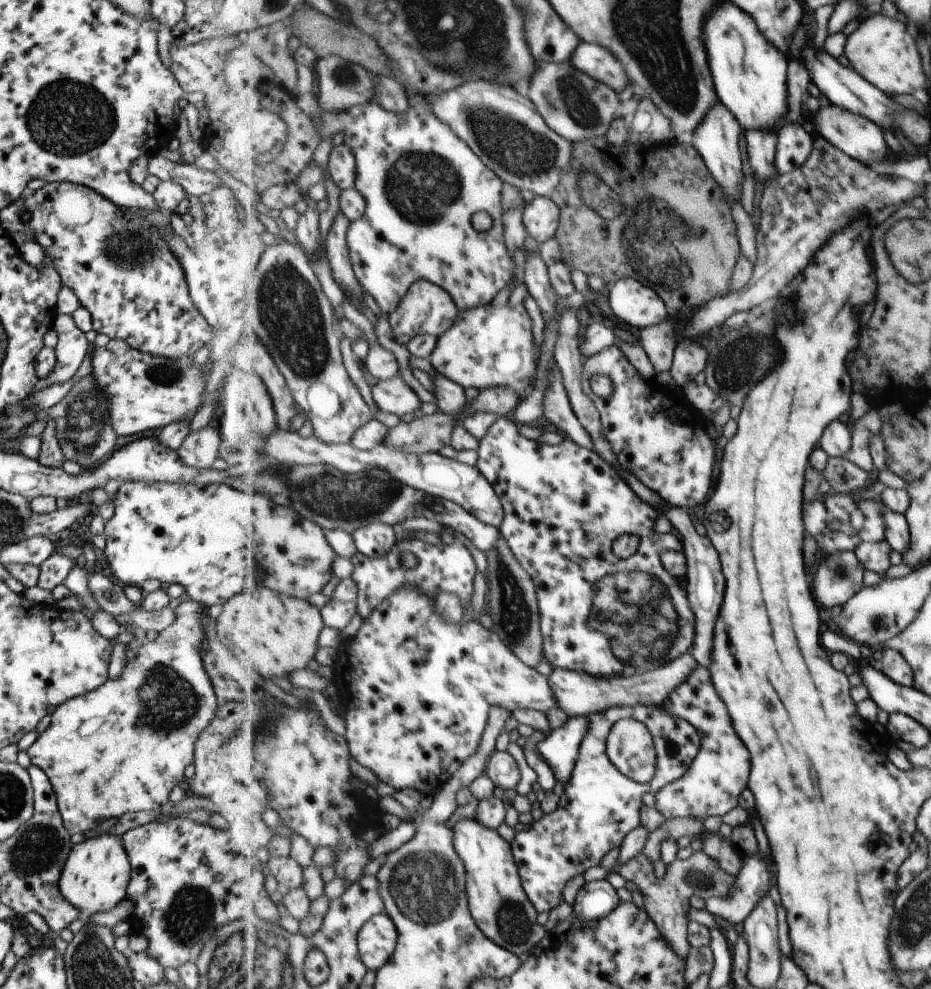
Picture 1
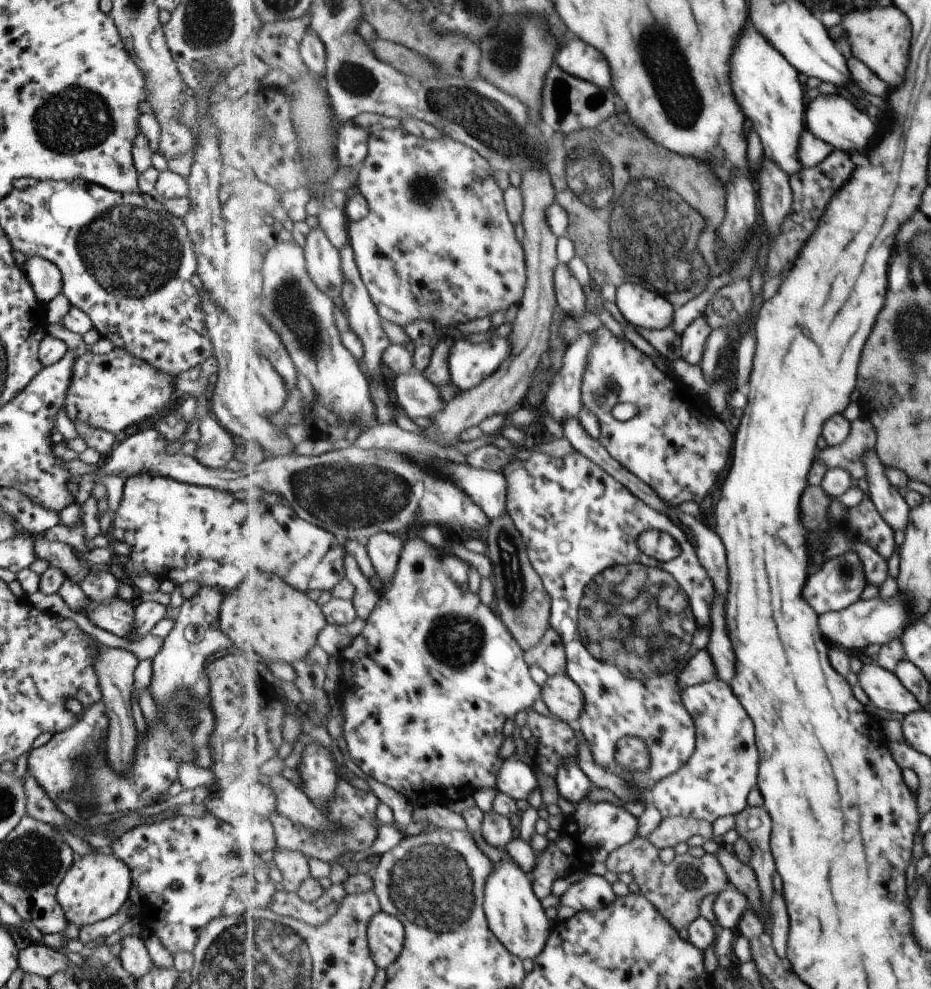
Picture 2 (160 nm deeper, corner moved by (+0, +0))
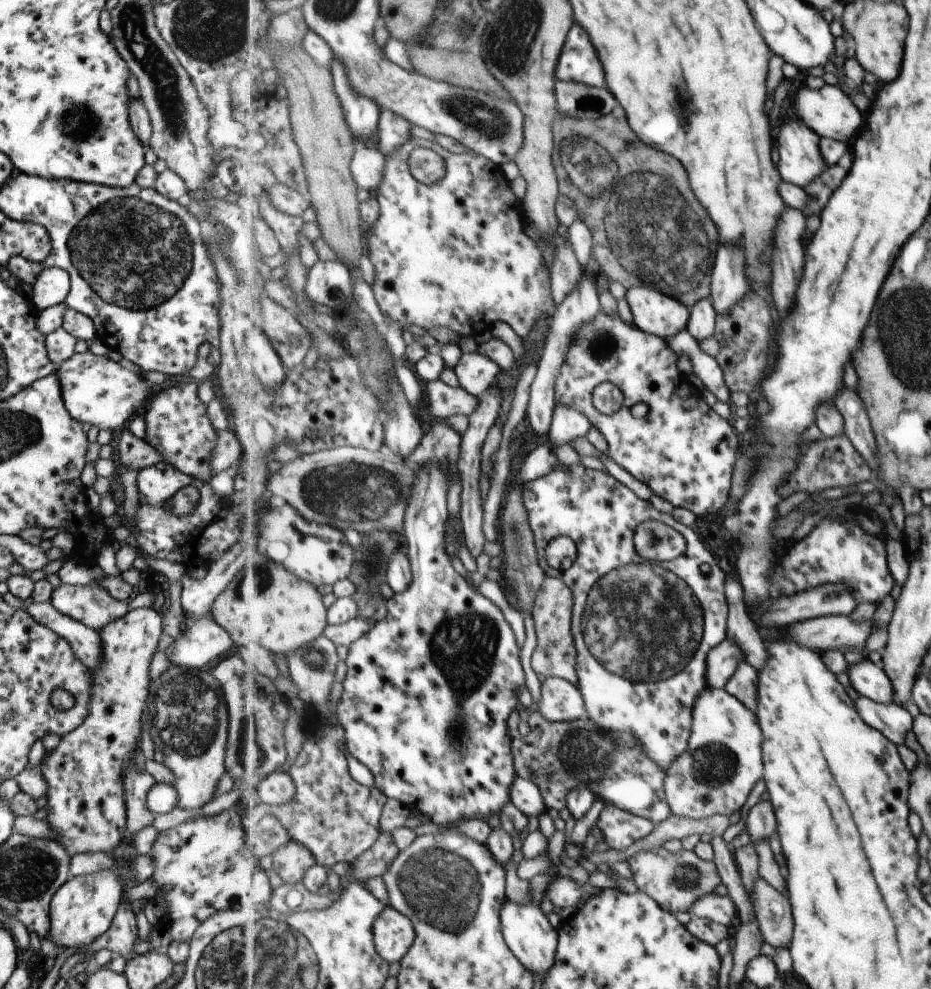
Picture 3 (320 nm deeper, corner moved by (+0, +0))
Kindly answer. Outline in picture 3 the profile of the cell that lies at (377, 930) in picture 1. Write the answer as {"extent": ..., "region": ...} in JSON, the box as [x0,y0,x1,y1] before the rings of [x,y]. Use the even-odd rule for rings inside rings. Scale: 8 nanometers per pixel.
{"extent":[374,904,416,962],"region":[[[389,904],[374,925],[376,949],[387,962],[401,962],[416,941],[416,927]]]}

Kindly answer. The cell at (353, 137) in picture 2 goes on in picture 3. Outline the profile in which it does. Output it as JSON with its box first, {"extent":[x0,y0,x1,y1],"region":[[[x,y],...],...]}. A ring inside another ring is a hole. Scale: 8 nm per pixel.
{"extent":[331,58,382,142],"region":[[[335,58],[331,69],[337,94],[340,95],[349,126],[356,136],[356,142],[364,142],[365,139],[378,132],[382,110],[376,100],[356,91],[342,60]]]}

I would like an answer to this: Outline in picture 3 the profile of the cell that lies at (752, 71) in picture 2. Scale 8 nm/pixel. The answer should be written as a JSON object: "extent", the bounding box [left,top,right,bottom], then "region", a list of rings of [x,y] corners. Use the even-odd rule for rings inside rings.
{"extent":[779,114,829,188],"region":[[[787,114],[787,120],[789,122],[783,126],[781,136],[779,136],[779,156],[781,156],[779,170],[787,182],[805,188],[829,168],[820,147],[822,138],[801,119],[795,120],[794,114],[791,116]]]}

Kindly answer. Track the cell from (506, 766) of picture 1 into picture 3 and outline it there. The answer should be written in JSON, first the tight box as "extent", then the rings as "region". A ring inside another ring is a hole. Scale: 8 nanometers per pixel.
{"extent":[511,777,548,820],"region":[[[517,777],[511,789],[512,802],[529,818],[538,820],[548,810],[539,786],[525,777]]]}

